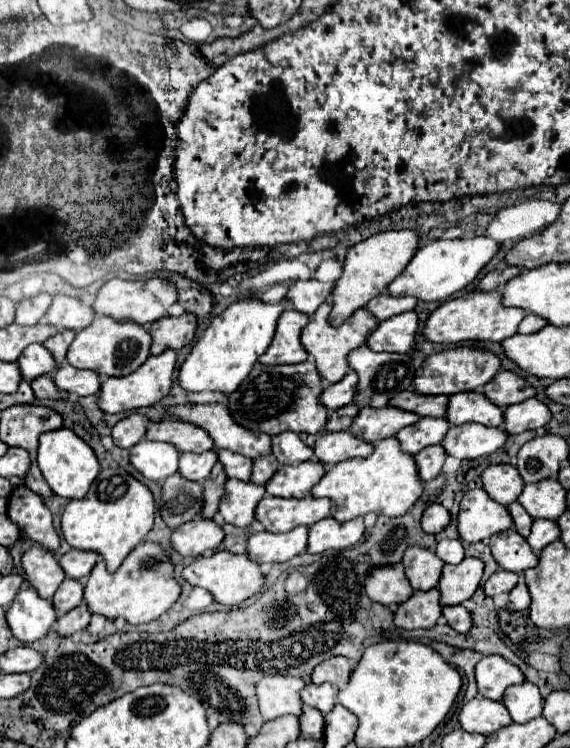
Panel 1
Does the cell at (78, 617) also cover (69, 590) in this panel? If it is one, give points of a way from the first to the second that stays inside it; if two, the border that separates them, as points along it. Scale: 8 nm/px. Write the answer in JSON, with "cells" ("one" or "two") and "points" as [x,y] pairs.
{"cells":"two","points":[[57,616],[65,615],[83,602]]}

